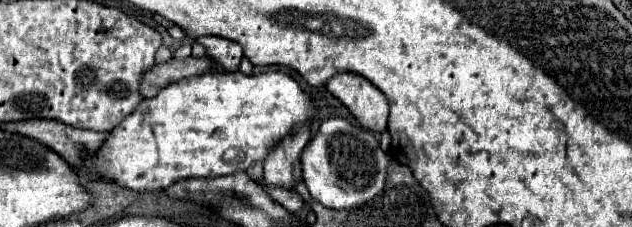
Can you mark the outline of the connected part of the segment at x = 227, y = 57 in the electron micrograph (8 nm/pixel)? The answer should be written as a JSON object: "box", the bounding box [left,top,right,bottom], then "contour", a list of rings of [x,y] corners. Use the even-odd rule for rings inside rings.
{"box":[195,35,243,71],"contour":[[[201,35],[195,39],[195,43],[201,43],[207,49],[207,57],[215,59],[225,71],[237,71],[243,51],[239,43],[217,37],[217,35]]]}

